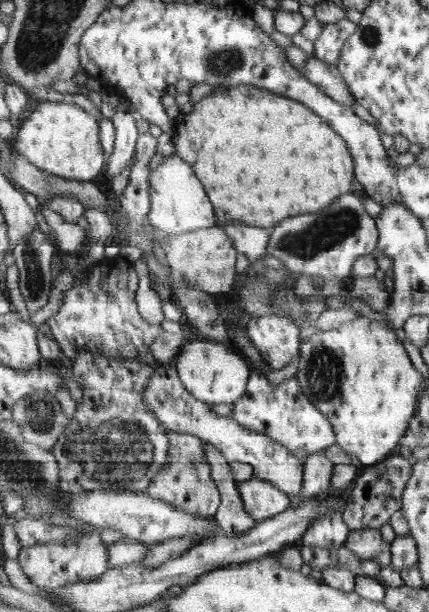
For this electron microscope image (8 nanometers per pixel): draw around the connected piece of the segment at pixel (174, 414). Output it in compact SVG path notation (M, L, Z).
M177 361L163 364L154 364L155 374L151 376L143 390L143 397L147 400L147 408L160 417L164 428L178 433L188 433L199 436L203 441L213 444L227 458L229 462L251 464L254 469L254 478L270 481L276 488L295 497L301 493L303 487L304 463L289 448L277 443L272 437L261 432L242 428L236 420L228 416L220 416L212 410L212 406L198 400L187 389L187 385L179 377Z

